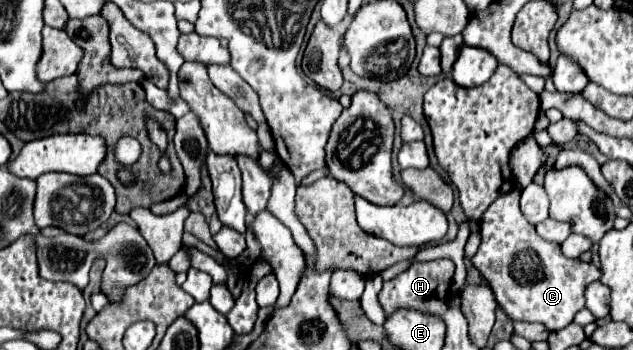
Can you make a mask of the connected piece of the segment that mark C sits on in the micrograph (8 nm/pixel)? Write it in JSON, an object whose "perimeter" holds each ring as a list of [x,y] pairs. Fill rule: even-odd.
{"perimeter":[[[510,191],[500,195],[482,215],[480,223],[480,233],[482,233],[482,243],[478,253],[472,257],[472,265],[482,273],[482,277],[492,285],[500,309],[506,313],[510,321],[534,321],[546,325],[550,331],[564,329],[566,325],[572,323],[574,315],[584,307],[584,289],[600,279],[600,269],[594,267],[592,263],[584,263],[582,259],[570,259],[564,257],[560,251],[560,243],[544,241],[532,223],[526,221],[518,207],[520,191]]]}

